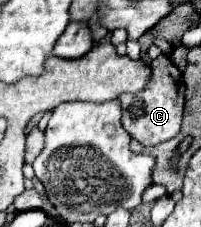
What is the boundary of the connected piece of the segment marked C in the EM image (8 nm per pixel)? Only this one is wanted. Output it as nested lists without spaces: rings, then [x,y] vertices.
[[[160,55],[150,65],[150,83],[140,93],[126,93],[120,95],[122,103],[122,125],[132,135],[132,139],[140,141],[142,145],[158,145],[168,141],[180,133],[182,125],[182,111],[184,111],[184,95],[182,95],[182,77],[174,63]]]

